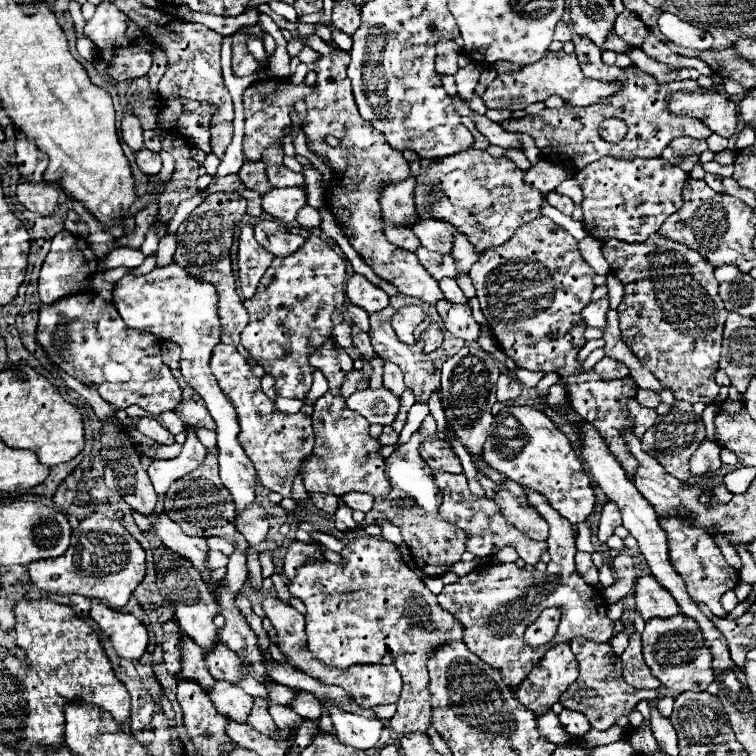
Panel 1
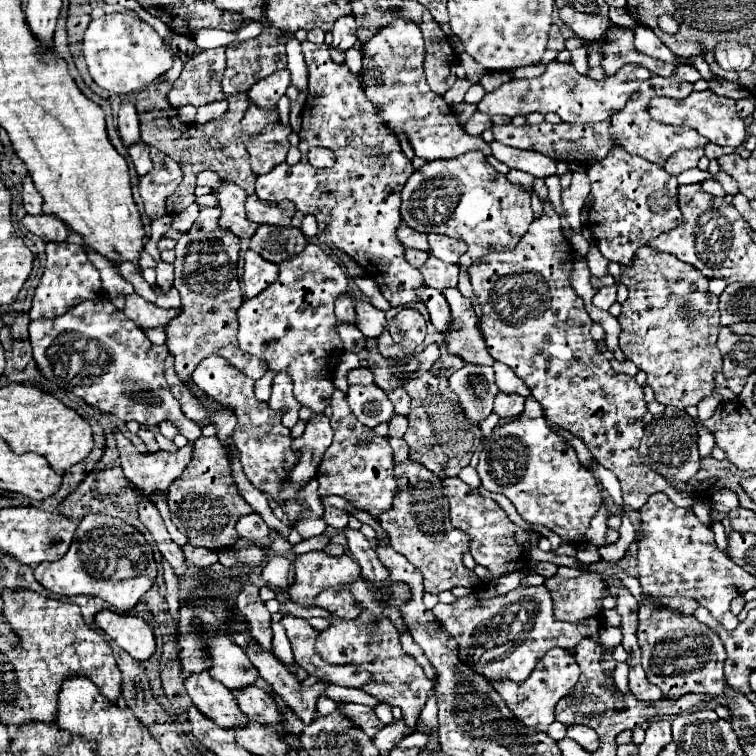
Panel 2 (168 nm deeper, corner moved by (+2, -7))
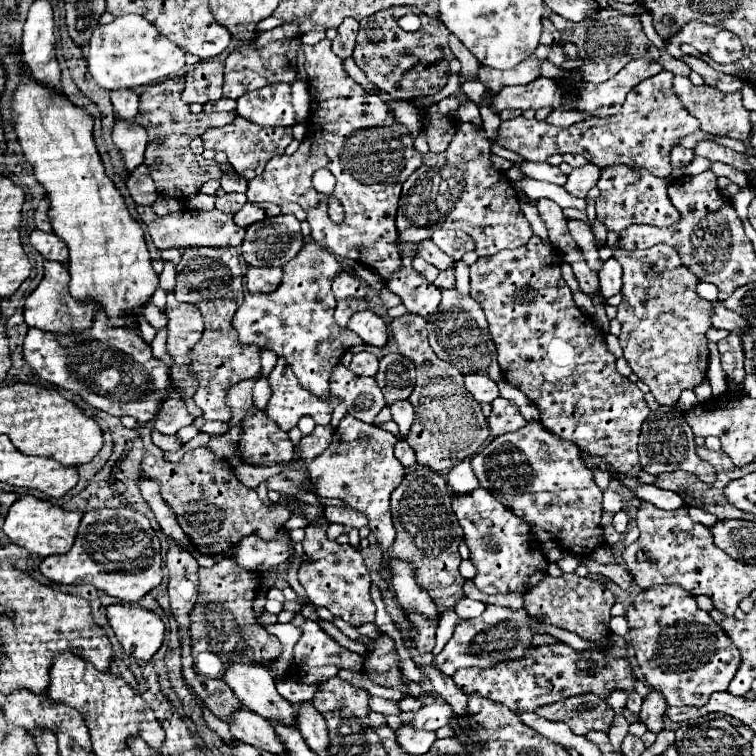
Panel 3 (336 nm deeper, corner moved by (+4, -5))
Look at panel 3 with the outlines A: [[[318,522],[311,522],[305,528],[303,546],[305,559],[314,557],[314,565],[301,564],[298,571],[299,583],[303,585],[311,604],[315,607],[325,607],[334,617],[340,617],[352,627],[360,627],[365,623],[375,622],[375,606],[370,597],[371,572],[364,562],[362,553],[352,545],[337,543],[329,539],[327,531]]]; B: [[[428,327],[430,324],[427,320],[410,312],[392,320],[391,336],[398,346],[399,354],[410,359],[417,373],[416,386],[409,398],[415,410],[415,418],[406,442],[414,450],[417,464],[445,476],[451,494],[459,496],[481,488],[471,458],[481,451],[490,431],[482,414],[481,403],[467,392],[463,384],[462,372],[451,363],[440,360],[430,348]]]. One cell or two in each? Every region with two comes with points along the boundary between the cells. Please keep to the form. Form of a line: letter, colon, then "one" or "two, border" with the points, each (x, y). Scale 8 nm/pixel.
A: one
B: two, border (470, 459), (466, 458), (460, 461), (444, 475)

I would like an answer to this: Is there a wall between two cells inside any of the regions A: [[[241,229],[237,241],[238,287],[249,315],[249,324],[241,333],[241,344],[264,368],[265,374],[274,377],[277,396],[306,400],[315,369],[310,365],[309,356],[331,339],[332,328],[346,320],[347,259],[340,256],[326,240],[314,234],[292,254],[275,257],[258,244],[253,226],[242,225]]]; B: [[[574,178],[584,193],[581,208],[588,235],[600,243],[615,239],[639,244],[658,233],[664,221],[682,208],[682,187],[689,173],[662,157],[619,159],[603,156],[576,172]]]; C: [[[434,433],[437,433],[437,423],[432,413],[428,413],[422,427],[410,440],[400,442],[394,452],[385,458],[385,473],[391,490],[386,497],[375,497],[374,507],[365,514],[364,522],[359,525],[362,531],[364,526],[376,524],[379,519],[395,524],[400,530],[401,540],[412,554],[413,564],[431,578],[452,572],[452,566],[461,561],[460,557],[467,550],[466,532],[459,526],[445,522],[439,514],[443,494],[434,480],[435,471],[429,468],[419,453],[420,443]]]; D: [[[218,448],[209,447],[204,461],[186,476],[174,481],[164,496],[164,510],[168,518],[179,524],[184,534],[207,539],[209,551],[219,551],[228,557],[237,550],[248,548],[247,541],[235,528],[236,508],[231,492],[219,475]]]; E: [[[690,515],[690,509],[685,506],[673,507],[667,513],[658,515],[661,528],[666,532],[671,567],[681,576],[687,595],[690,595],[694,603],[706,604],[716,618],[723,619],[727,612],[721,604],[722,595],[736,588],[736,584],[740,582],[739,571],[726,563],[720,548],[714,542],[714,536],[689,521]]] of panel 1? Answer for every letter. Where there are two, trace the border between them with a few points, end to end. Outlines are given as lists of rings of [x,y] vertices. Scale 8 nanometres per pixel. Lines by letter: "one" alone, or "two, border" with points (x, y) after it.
A: two, border (274, 256), (271, 259), (270, 265), (261, 276), (253, 294), (243, 299)
B: one
C: one
D: two, border (207, 539), (210, 536), (227, 538), (238, 549)
E: one

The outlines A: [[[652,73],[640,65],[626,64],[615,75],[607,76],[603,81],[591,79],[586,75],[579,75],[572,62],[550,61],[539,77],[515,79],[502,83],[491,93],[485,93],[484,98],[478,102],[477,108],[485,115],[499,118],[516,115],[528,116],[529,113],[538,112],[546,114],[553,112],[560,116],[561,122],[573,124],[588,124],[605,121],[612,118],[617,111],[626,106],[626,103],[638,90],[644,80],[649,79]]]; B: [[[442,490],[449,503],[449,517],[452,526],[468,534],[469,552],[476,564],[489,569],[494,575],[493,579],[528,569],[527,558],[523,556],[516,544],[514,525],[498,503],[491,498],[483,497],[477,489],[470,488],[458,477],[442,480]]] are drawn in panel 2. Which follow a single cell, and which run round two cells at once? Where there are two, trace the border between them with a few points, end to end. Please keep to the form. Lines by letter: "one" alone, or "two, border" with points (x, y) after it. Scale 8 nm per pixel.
A: one
B: one

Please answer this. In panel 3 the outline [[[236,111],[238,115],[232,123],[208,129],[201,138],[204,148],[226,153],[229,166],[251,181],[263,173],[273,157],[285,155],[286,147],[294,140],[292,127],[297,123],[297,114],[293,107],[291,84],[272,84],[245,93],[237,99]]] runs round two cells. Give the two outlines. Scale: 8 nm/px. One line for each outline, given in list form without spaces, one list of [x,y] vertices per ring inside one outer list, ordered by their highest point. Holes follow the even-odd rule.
[[[287,83],[272,84],[245,93],[237,99],[236,111],[255,125],[294,127],[297,123],[291,84]]]
[[[240,115],[228,125],[206,130],[201,138],[204,148],[226,153],[229,166],[248,181],[263,173],[273,157],[285,155],[286,147],[294,140],[292,127],[255,125]]]

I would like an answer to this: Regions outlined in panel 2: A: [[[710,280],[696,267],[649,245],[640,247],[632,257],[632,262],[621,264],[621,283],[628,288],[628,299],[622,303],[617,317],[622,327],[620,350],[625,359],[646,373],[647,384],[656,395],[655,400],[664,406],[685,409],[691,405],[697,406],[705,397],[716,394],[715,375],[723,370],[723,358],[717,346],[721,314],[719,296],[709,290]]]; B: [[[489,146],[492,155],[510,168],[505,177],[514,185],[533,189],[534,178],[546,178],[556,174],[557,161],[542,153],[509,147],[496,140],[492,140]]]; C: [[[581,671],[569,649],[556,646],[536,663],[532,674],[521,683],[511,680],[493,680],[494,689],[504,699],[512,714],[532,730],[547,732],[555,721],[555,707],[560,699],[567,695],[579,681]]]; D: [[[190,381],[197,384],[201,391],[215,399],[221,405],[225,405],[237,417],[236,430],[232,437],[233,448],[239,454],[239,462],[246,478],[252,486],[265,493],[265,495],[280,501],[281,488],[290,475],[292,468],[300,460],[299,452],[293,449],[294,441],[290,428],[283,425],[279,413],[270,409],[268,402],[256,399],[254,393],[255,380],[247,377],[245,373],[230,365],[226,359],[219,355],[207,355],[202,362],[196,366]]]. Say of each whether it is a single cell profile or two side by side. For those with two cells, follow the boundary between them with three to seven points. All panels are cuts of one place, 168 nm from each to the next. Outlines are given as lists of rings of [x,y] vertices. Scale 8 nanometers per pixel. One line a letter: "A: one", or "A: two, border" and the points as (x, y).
A: one
B: two, border (510, 168), (528, 172), (534, 177)
C: one
D: one

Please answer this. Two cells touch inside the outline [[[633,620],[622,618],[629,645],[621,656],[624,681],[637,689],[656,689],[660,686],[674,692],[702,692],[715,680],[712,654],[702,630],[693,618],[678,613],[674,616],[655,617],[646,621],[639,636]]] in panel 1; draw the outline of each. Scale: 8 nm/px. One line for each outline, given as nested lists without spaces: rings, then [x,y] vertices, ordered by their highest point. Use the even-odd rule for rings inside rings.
[[[678,613],[674,616],[655,617],[645,622],[641,635],[643,658],[653,676],[664,688],[674,692],[702,692],[715,680],[712,654],[702,630],[693,618]]]
[[[622,618],[623,632],[629,640],[629,645],[621,656],[624,681],[637,689],[660,688],[661,683],[658,678],[652,675],[650,668],[647,668],[643,658],[641,636],[636,632],[632,621],[630,618]]]

